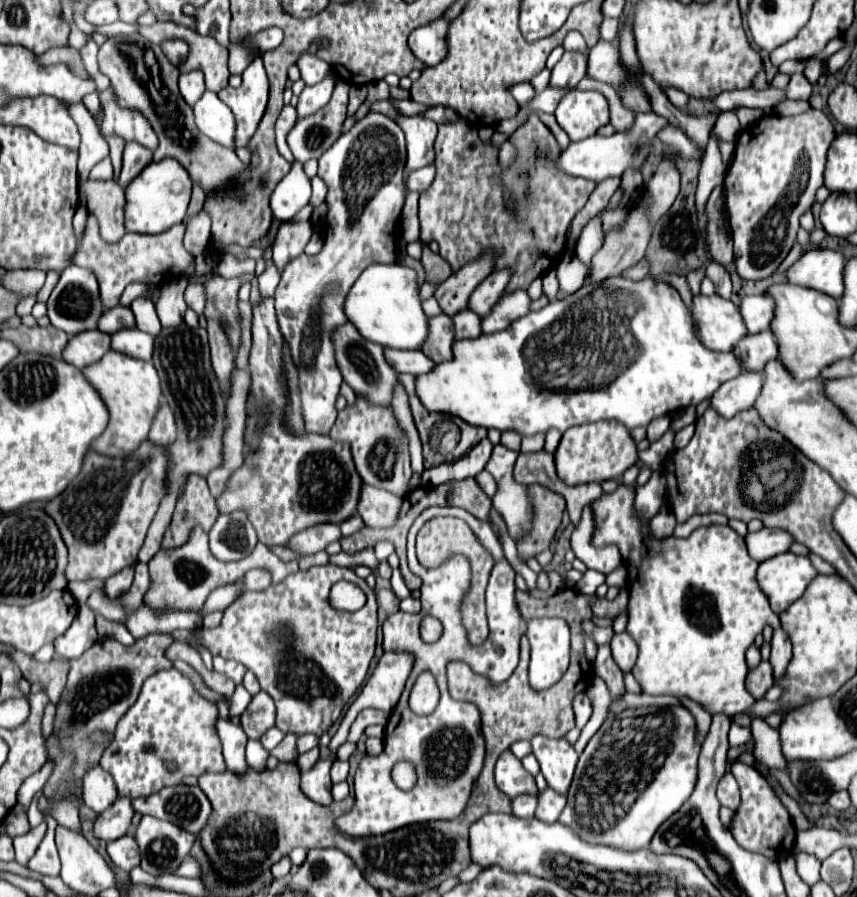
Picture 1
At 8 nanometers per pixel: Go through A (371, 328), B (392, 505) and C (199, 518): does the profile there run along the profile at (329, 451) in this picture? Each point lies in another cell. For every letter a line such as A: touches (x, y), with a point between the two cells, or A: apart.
A: apart
B: touches (359, 498)
C: touches (216, 506)

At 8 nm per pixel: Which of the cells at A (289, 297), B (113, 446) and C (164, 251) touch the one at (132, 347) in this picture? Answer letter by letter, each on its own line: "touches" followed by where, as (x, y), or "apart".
A: apart
B: touches (131, 355)
C: apart

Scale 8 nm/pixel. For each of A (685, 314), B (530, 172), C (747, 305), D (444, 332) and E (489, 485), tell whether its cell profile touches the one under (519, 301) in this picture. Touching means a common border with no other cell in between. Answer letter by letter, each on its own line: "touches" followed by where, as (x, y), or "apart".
A: touches (507, 326)
B: touches (520, 287)
C: apart
D: apart
E: apart

